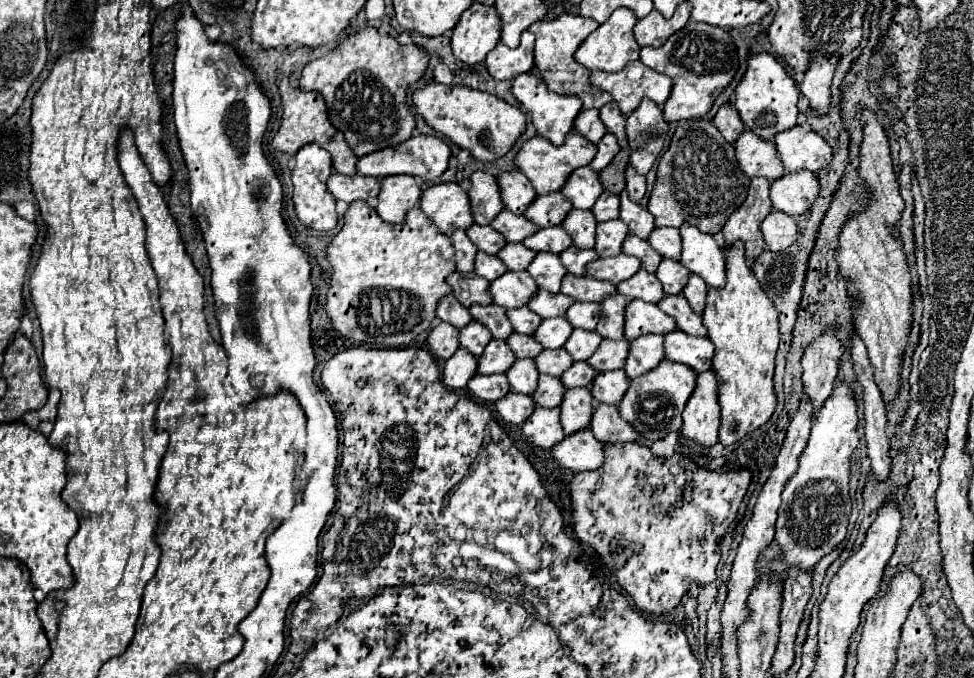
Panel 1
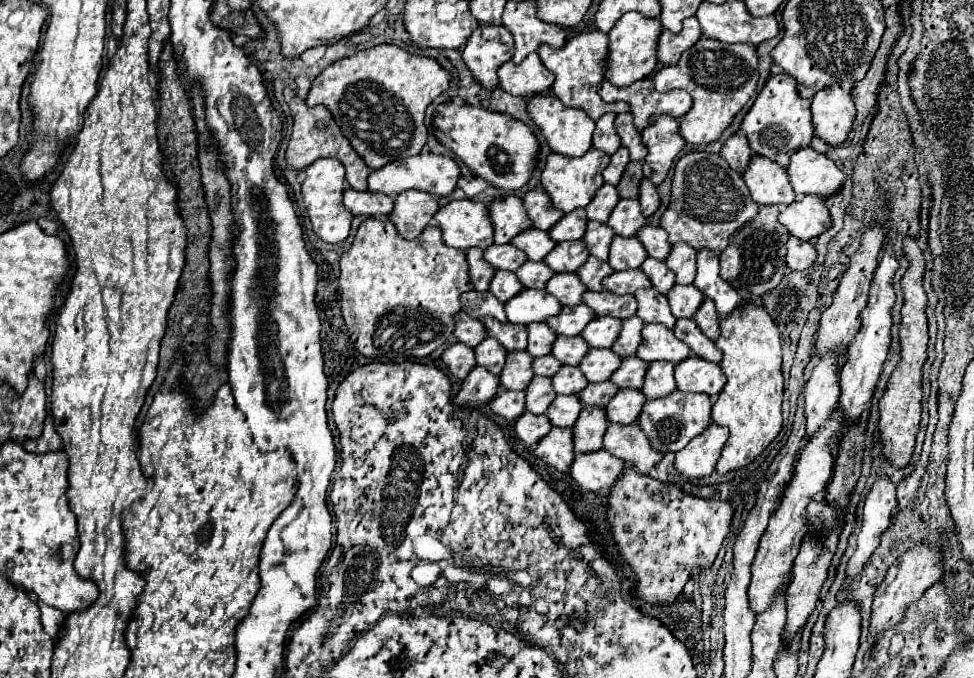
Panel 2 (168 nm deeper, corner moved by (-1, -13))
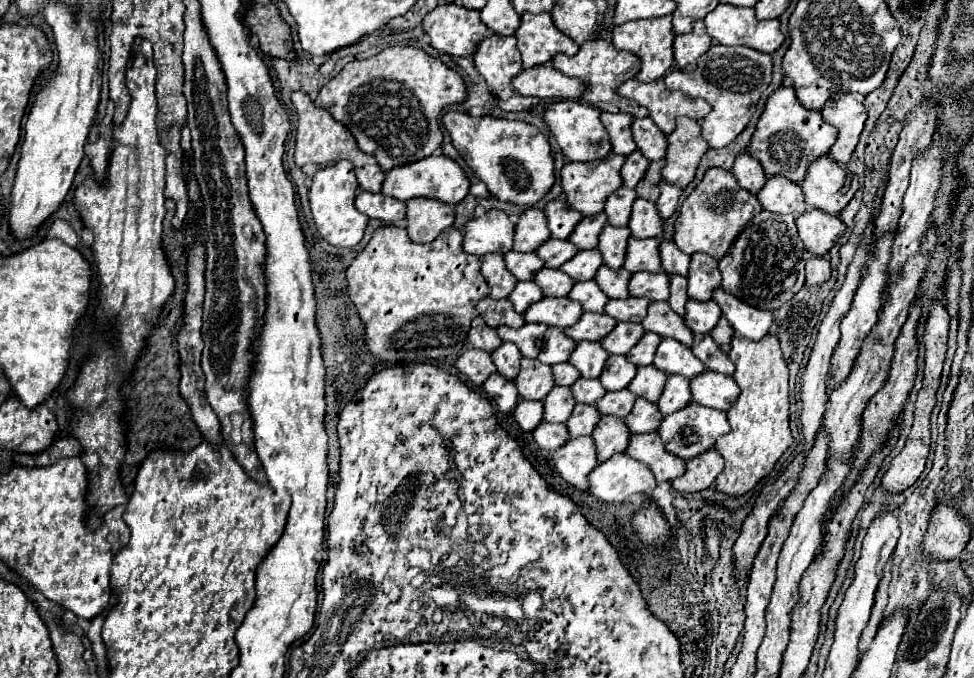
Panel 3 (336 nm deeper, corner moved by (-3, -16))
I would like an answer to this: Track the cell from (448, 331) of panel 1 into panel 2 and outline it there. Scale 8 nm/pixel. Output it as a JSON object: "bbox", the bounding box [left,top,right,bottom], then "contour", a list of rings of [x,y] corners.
{"bbox":[441,343,475,379],"contour":[[[453,343],[449,349],[443,351],[441,359],[457,379],[463,379],[469,373],[469,369],[475,367],[473,349],[463,343]]]}

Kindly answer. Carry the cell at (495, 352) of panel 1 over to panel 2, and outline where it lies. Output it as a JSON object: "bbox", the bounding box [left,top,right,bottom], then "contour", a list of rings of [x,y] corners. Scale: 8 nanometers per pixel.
{"bbox":[499,351,533,391],"contour":[[[527,351],[507,353],[505,365],[499,373],[499,385],[503,389],[523,391],[527,387],[527,381],[531,381],[531,377],[533,377],[531,361],[533,361],[533,357]]]}

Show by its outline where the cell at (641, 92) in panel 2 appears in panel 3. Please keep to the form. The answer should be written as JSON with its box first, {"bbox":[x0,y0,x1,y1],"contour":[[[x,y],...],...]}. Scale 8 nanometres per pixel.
{"bbox":[619,78,711,134],"contour":[[[631,78],[619,86],[619,94],[649,108],[651,118],[665,134],[671,134],[675,130],[675,120],[679,116],[701,120],[711,112],[711,106],[705,100],[691,98],[679,90],[667,90],[661,78],[653,82]]]}

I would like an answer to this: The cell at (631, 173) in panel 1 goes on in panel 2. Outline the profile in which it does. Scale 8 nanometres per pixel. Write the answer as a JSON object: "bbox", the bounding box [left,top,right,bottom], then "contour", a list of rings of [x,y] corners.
{"bbox":[639,179,659,217],"contour":[[[643,179],[639,185],[639,203],[641,203],[641,213],[643,217],[649,217],[657,211],[659,207],[659,195],[655,185],[651,185],[651,181]]]}

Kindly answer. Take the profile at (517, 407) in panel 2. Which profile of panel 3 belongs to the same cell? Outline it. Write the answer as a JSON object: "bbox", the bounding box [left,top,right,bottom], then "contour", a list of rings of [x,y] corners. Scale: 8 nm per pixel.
{"bbox":[513,400,543,432],"contour":[[[519,400],[515,412],[513,412],[513,418],[517,420],[517,424],[527,430],[527,432],[533,432],[539,422],[543,420],[543,404],[541,402],[531,402],[531,400]]]}

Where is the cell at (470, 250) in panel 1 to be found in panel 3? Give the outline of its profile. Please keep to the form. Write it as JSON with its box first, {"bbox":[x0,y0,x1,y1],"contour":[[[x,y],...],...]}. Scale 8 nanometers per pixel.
{"bbox":[481,254,517,298],"contour":[[[489,254],[483,258],[483,266],[481,272],[485,276],[485,280],[489,282],[491,288],[491,298],[509,298],[509,294],[513,292],[517,278],[507,270],[503,254]]]}

